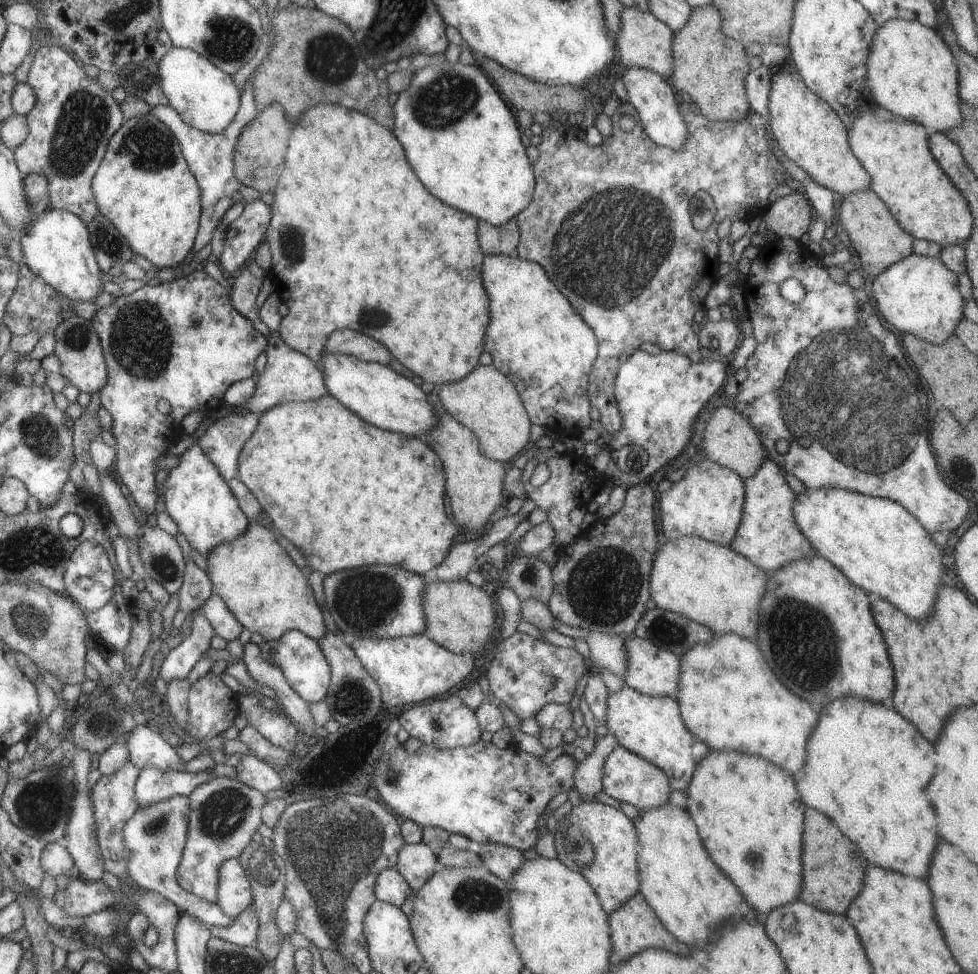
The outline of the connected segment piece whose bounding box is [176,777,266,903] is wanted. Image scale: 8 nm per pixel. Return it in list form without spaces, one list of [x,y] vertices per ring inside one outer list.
[[[228,777],[207,779],[198,784],[187,797],[190,811],[186,843],[176,868],[176,881],[188,893],[215,903],[218,868],[224,860],[238,858],[240,850],[252,840],[251,834],[257,832],[257,826],[261,823],[260,808],[266,799],[255,789]]]

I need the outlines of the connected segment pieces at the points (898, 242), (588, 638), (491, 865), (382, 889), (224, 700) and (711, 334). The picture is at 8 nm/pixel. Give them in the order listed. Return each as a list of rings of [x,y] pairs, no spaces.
[[[870,189],[851,192],[842,199],[839,204],[839,224],[858,254],[864,279],[877,276],[884,268],[912,252],[914,238],[901,230],[885,204]]]
[[[553,619],[552,628],[559,634],[570,637],[571,639],[580,637],[587,643],[589,647],[589,658],[586,660],[589,671],[597,673],[600,668],[605,668],[611,673],[623,677],[626,668],[625,650],[623,647],[625,636],[606,635],[605,633],[590,633],[583,629],[577,629],[575,627],[568,627],[566,624],[559,622],[557,619]]]
[[[471,841],[470,850],[480,858],[481,865],[503,882],[511,879],[512,872],[525,861],[520,850],[504,844]]]
[[[393,867],[378,872],[373,883],[374,897],[396,907],[400,907],[405,900],[407,890],[409,885]]]
[[[211,677],[197,679],[187,692],[188,727],[183,731],[195,738],[213,738],[233,724],[238,714],[235,694],[224,681]]]
[[[731,318],[721,319],[716,323],[710,321],[703,322],[699,332],[696,334],[698,336],[698,343],[703,348],[718,350],[721,356],[731,358],[742,339],[737,323],[736,320]]]

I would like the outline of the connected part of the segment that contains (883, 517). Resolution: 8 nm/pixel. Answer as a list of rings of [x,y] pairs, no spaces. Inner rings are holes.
[[[822,486],[818,489],[805,488],[793,497],[790,506],[796,527],[809,541],[815,554],[838,568],[849,582],[868,594],[878,594],[911,618],[921,618],[931,612],[937,587],[943,585],[948,578],[942,572],[939,546],[930,540],[930,534],[901,504],[889,499]]]

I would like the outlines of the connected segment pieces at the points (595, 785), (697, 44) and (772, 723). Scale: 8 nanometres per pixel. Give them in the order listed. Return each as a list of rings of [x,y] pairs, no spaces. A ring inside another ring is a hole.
[[[609,733],[597,740],[590,740],[586,757],[577,762],[574,770],[574,786],[580,795],[594,796],[602,790],[602,768],[605,757],[617,746]]]
[[[711,3],[690,10],[689,19],[685,24],[673,31],[672,70],[667,80],[675,92],[685,93],[690,98],[692,104],[697,106],[698,112],[706,120],[737,121],[751,112],[744,94],[744,79],[750,72],[748,56],[741,43],[721,33],[720,23],[719,12]]]
[[[736,634],[713,635],[705,643],[695,644],[678,657],[680,676],[674,699],[685,728],[704,742],[710,749],[718,751],[737,751],[745,754],[757,754],[781,768],[787,768],[789,774],[801,772],[805,760],[803,744],[817,722],[817,714],[809,704],[793,696],[781,682],[769,672],[757,646]]]

